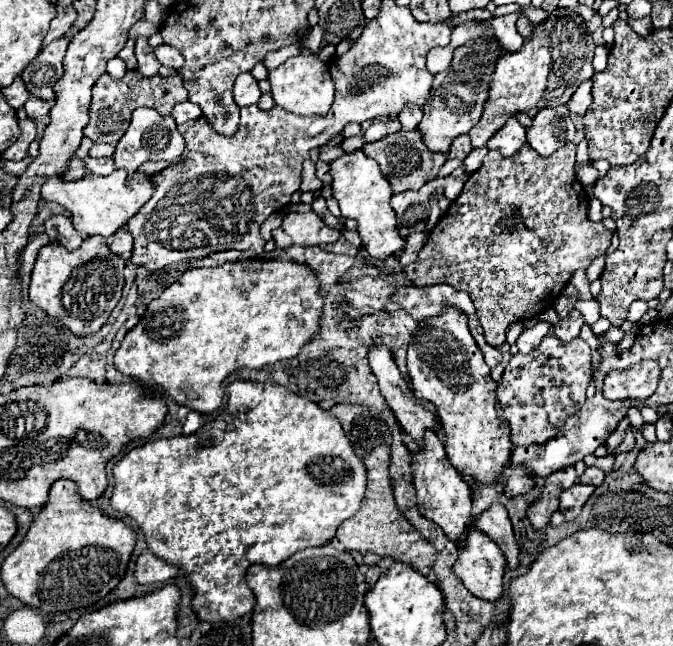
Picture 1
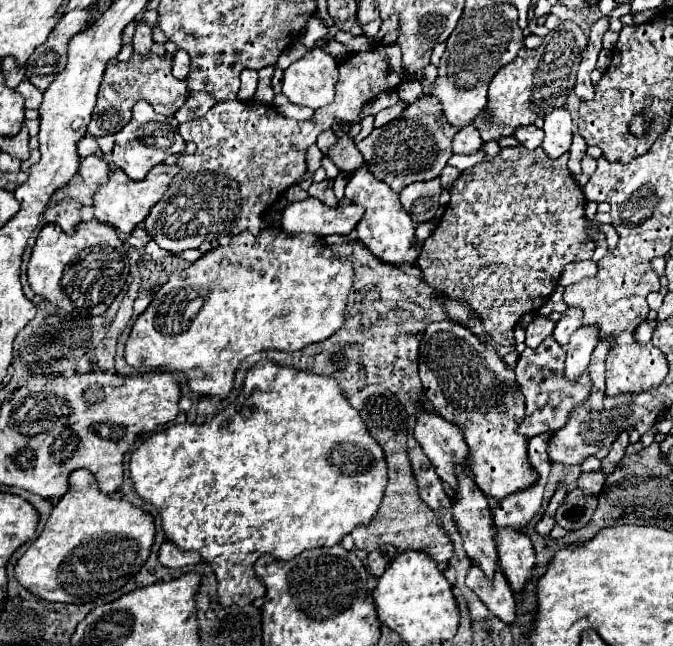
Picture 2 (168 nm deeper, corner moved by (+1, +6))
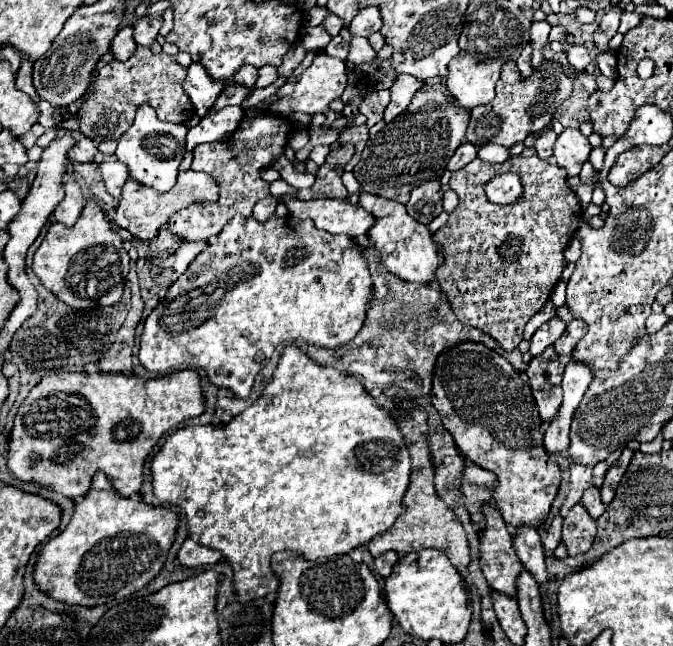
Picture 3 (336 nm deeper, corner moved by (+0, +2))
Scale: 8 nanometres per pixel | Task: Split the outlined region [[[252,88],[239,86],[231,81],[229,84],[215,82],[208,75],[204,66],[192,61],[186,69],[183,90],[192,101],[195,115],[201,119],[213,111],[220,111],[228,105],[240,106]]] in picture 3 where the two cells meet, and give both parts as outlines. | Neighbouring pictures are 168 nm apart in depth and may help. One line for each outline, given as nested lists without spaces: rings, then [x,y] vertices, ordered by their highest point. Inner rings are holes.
[[[192,61],[192,64],[186,69],[183,90],[192,101],[195,115],[201,119],[203,116],[207,116],[209,109],[215,105],[216,99],[219,98],[220,93],[223,93],[224,87],[226,87],[225,83],[212,80],[204,66],[198,65],[196,62]]]
[[[231,81],[231,83],[226,84],[223,93],[220,93],[219,98],[216,99],[215,105],[212,105],[211,109],[209,109],[209,113],[220,111],[228,105],[240,106],[251,92],[251,89],[249,87],[239,86],[239,83]]]

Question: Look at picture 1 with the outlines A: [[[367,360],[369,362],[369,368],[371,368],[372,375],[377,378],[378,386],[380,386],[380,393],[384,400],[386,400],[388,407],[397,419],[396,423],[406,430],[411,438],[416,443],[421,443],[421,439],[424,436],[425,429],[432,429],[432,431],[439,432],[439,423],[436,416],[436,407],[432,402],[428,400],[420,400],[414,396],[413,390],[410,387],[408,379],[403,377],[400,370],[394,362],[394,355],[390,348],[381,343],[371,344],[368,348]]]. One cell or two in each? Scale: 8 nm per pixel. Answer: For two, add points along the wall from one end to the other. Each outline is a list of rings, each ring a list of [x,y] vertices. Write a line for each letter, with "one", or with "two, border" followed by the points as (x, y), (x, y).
A: one

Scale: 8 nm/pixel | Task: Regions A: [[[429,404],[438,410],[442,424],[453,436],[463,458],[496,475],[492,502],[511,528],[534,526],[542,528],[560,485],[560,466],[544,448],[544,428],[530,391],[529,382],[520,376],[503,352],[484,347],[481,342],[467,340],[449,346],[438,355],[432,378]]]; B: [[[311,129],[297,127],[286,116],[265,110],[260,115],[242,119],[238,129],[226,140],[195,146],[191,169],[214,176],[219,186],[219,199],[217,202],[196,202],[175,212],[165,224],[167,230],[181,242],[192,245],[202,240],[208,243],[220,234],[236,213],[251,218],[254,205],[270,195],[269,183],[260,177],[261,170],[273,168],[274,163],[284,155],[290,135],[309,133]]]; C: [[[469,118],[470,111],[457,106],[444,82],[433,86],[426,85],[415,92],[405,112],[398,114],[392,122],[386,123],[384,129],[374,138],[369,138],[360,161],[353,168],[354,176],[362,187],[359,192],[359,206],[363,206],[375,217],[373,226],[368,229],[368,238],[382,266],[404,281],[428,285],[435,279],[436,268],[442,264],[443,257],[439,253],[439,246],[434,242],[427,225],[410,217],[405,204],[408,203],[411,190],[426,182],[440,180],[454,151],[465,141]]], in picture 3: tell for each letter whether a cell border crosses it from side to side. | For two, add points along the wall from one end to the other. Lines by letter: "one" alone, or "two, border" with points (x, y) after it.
A: one
B: one
C: two, border (361, 191), (387, 197), (404, 205)

